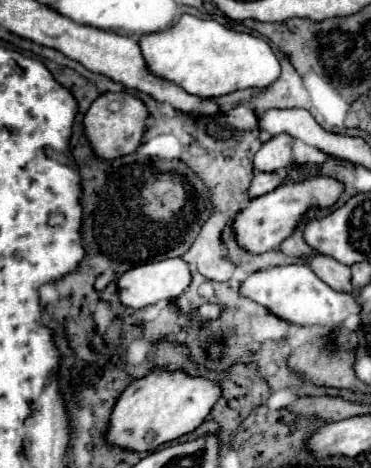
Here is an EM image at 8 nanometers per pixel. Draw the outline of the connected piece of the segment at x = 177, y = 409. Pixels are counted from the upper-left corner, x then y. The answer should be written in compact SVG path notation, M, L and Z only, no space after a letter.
M154 369L148 375L132 381L120 395L110 415L112 431L108 431L108 435L112 435L112 439L108 439L108 443L130 451L152 451L162 443L194 431L206 419L220 395L220 381L190 377L182 369Z

